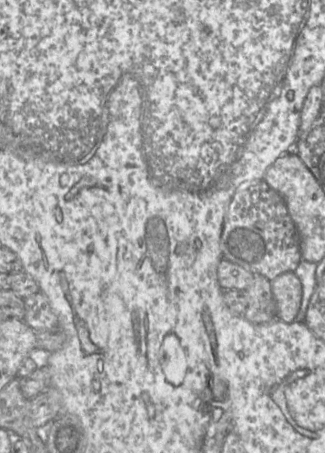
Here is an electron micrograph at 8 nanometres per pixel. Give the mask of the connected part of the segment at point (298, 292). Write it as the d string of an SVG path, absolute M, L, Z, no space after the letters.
M285 272L271 281L277 306L277 319L286 323L296 321L302 302L302 283L294 272Z

